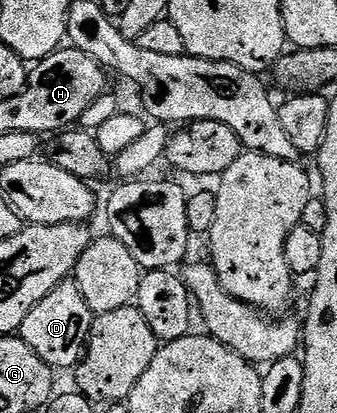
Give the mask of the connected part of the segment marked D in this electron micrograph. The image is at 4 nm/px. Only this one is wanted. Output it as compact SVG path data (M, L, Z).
M67 278L54 289L24 318L20 329L20 339L30 347L37 356L55 370L61 368L77 369L78 363L86 355L86 345L90 343L90 331L94 325L96 313L80 294L78 285Z

